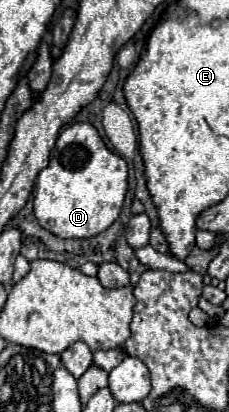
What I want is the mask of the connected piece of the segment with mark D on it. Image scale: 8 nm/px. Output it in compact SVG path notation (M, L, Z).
M87 122L67 126L51 152L49 166L35 182L33 212L41 228L59 238L91 238L107 230L119 216L127 192L127 162L113 154L95 126Z

